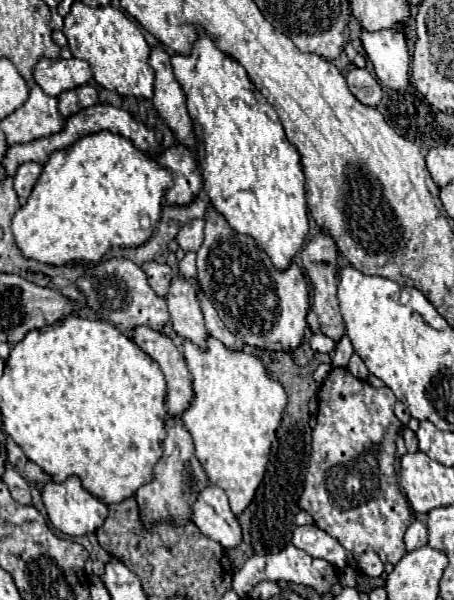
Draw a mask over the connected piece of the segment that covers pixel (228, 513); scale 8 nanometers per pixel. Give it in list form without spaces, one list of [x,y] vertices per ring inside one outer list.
[[[208,485],[200,493],[194,503],[192,521],[208,539],[218,541],[224,549],[234,549],[242,543],[240,523],[230,509],[226,493],[216,485]]]

